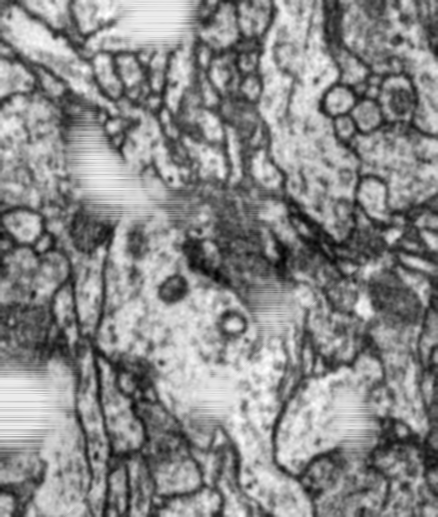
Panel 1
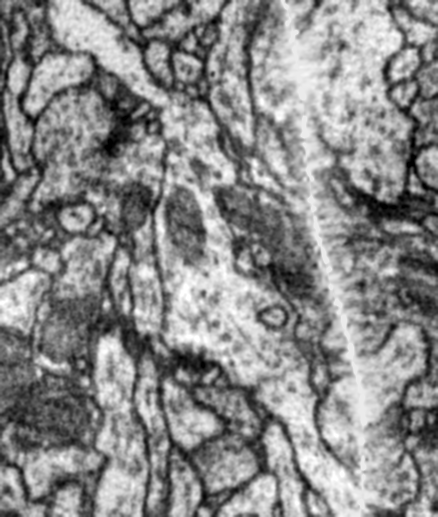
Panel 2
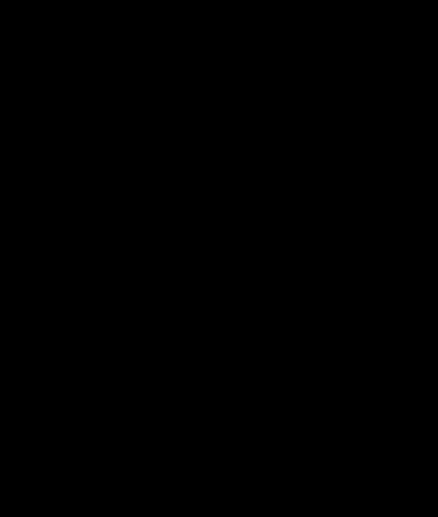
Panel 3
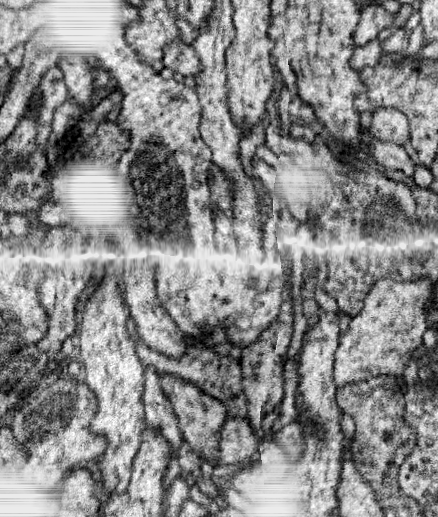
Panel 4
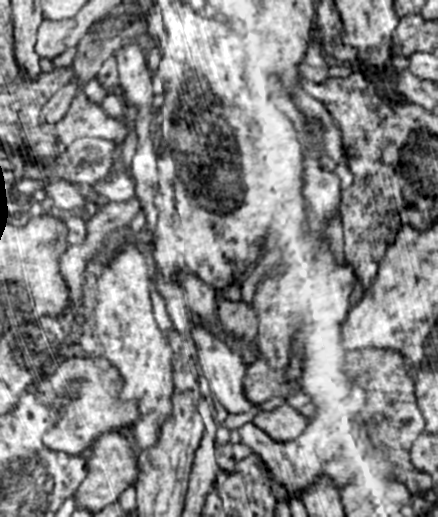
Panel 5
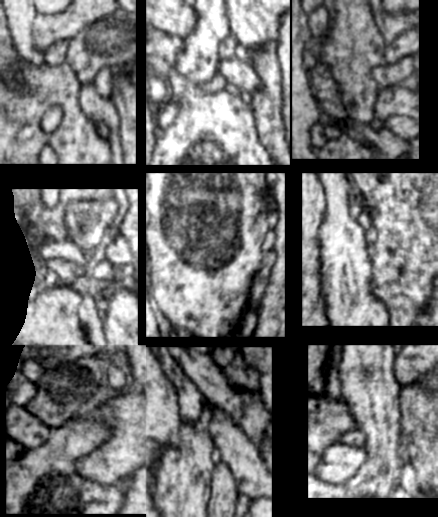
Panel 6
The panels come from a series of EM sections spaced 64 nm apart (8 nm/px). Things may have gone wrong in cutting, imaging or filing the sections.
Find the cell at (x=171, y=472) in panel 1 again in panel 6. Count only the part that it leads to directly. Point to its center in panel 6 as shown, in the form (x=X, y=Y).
(x=324, y=420)

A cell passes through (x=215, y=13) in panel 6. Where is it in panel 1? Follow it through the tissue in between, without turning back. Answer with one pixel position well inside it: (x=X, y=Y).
(x=104, y=62)

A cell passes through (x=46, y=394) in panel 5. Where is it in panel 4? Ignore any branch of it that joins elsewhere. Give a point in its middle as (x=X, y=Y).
(x=58, y=426)

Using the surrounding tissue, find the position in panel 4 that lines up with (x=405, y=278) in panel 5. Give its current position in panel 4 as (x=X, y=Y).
(x=389, y=316)

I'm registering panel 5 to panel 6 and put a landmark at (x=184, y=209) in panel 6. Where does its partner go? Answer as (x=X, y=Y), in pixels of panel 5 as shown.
(x=184, y=136)

